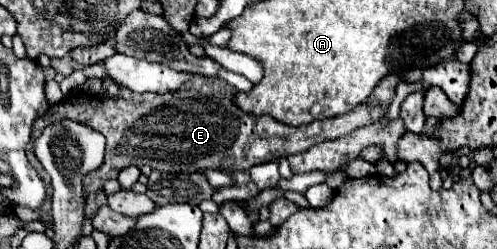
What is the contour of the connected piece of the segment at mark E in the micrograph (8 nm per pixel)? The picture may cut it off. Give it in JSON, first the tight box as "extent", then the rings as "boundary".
{"extent":[31,74,395,196],"boundary":[[[193,74],[193,78],[185,82],[181,90],[173,90],[169,94],[137,94],[125,88],[121,88],[119,100],[99,100],[91,94],[73,94],[65,102],[51,106],[45,116],[35,120],[31,138],[37,138],[49,122],[61,120],[75,120],[85,126],[91,126],[93,130],[97,128],[101,134],[105,134],[107,148],[103,164],[95,172],[89,172],[83,182],[83,190],[87,196],[89,192],[103,190],[103,184],[111,178],[117,178],[117,174],[127,166],[141,168],[147,164],[153,170],[169,174],[219,170],[195,166],[227,166],[227,170],[249,170],[251,166],[261,164],[261,158],[253,158],[249,154],[253,140],[259,138],[261,134],[287,138],[287,152],[291,154],[305,152],[309,146],[315,146],[317,142],[341,138],[357,130],[357,126],[369,126],[369,122],[373,122],[373,114],[369,114],[367,106],[369,104],[389,106],[395,96],[395,90],[387,82],[381,82],[369,94],[363,106],[357,106],[345,116],[315,120],[311,124],[297,128],[277,122],[271,116],[253,116],[239,110],[231,102],[233,94],[235,88],[225,80],[207,78],[199,74]]]}

